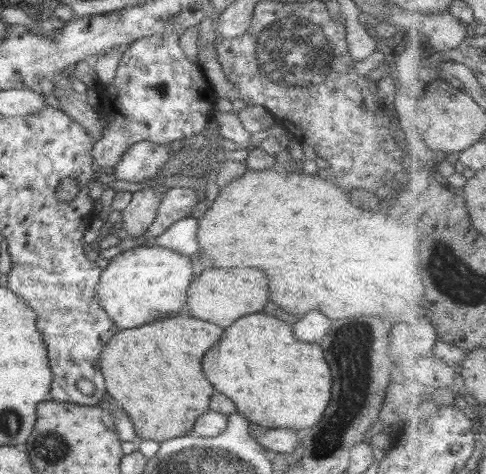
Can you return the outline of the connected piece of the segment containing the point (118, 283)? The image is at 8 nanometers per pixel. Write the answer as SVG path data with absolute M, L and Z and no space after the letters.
M141 245L121 251L101 272L95 286L97 301L119 330L135 328L184 312L187 288L194 277L188 256L169 248Z

